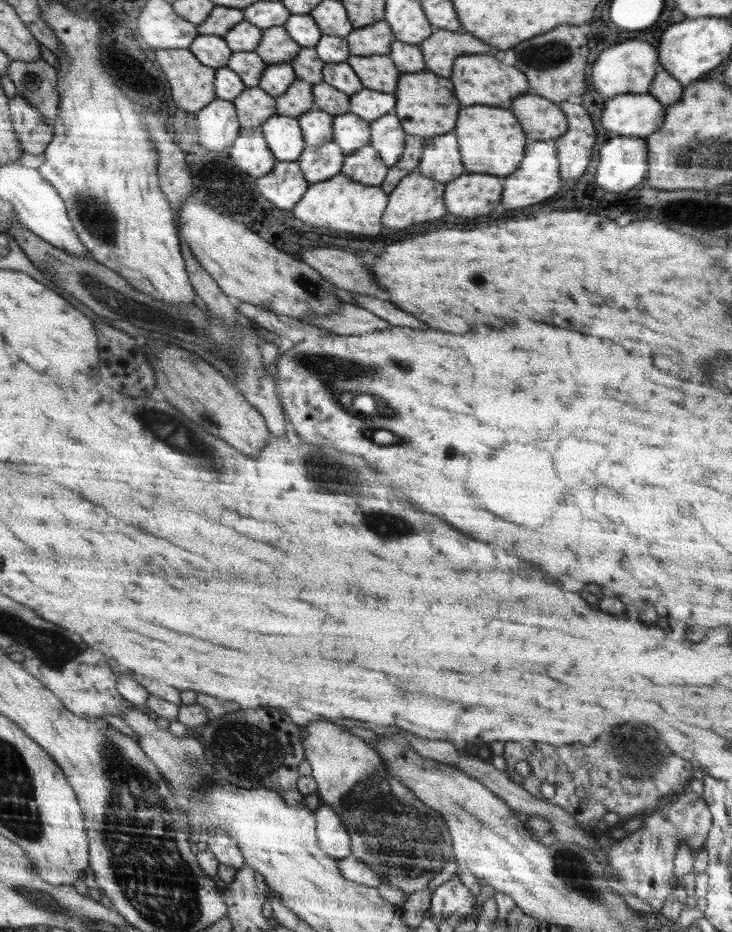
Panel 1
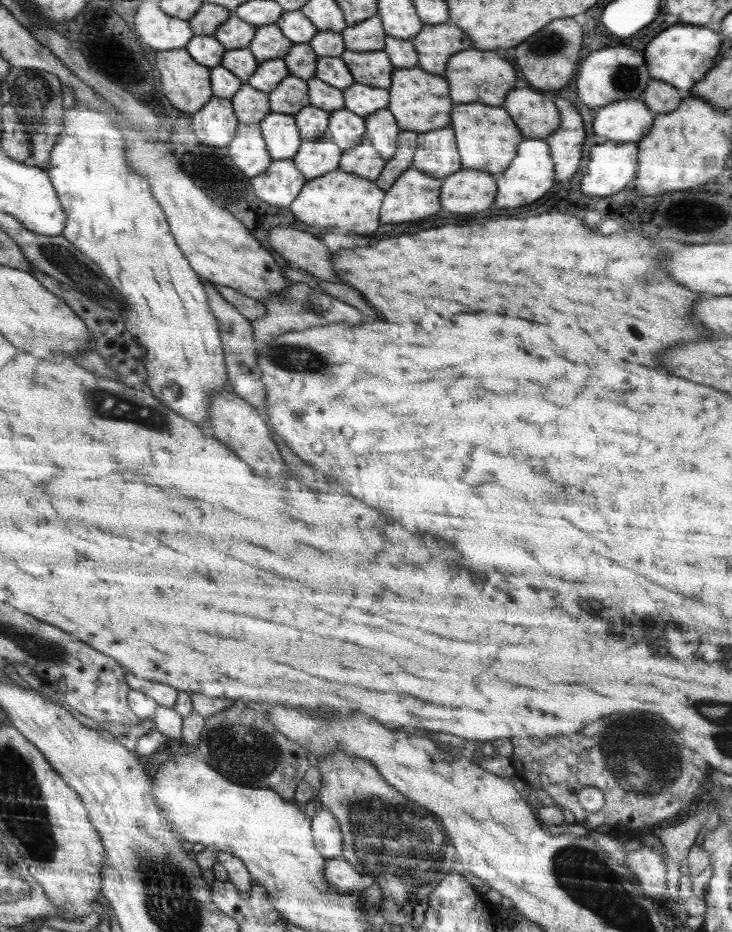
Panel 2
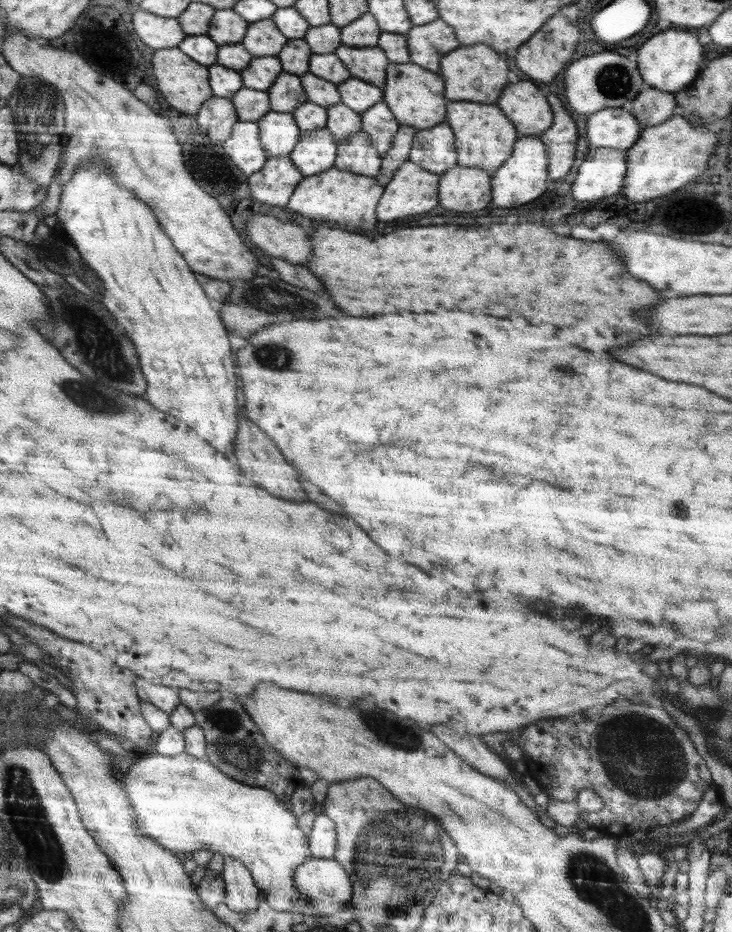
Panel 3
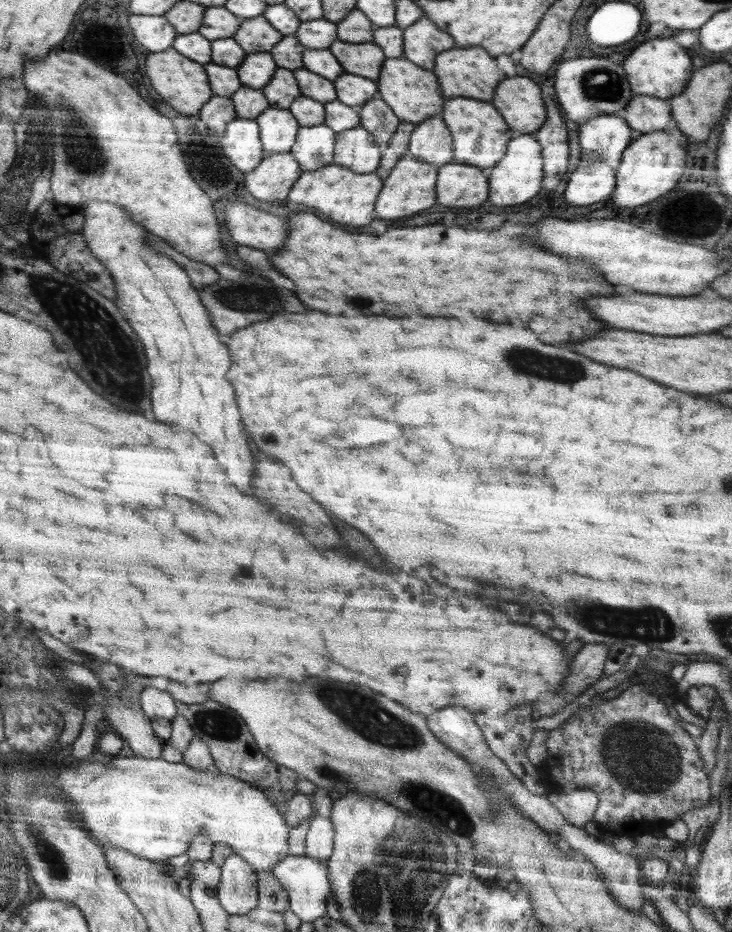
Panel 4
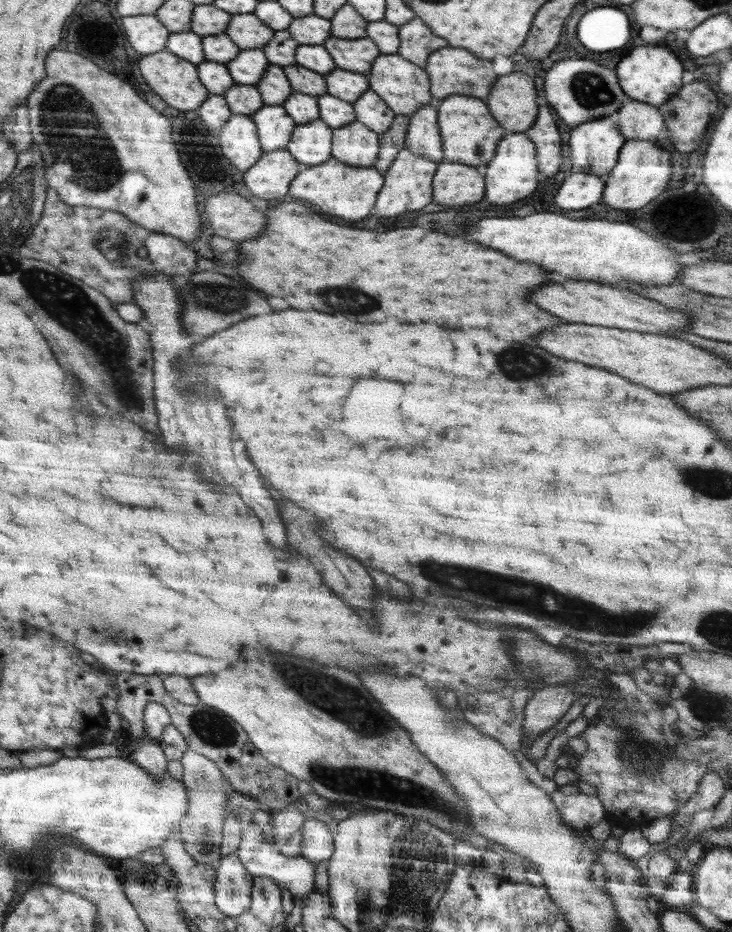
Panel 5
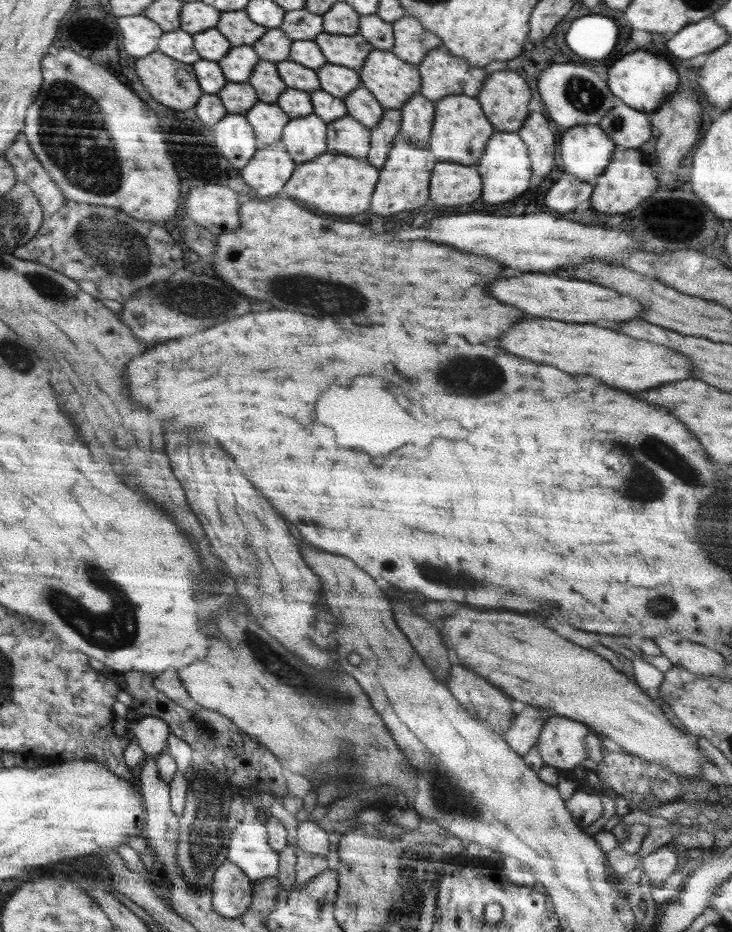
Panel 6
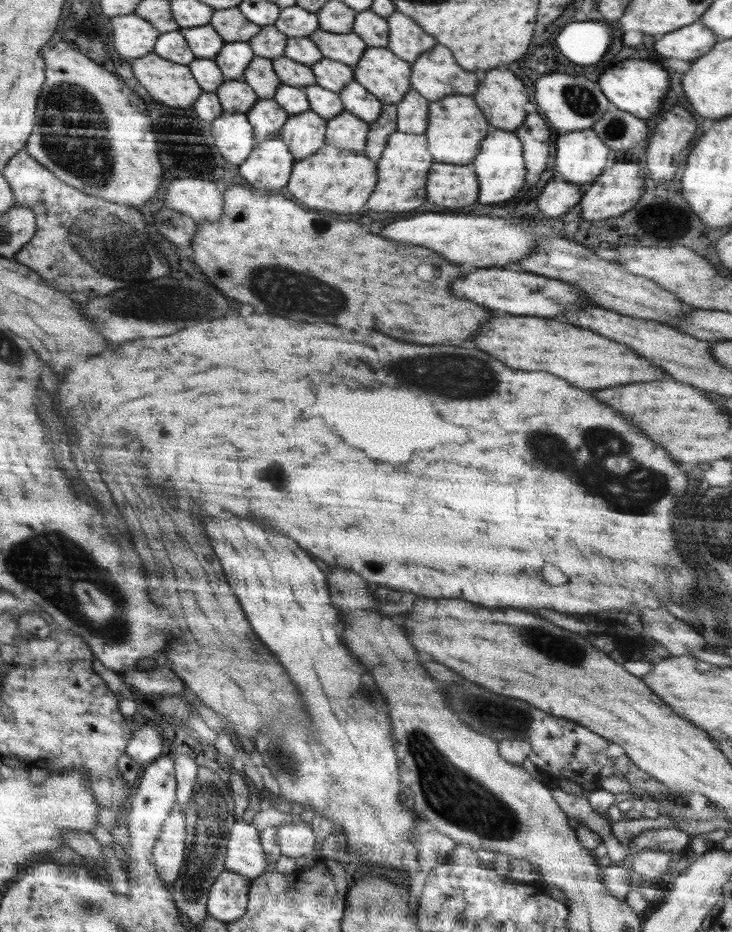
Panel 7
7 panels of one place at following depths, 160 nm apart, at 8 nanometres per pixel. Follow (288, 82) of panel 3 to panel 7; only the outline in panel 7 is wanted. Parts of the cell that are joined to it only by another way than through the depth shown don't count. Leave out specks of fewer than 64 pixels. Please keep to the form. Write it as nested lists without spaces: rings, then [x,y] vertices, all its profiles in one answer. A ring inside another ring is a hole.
[[[258,56],[247,65],[242,80],[255,89],[260,99],[273,99],[276,90],[282,84],[273,69],[273,59]]]

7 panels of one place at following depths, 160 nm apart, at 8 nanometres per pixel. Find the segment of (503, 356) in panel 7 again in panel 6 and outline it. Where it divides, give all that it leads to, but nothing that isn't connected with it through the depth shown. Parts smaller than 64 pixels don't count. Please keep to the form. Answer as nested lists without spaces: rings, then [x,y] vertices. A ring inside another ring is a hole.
[[[546,318],[524,320],[524,324],[516,324],[516,328],[512,328],[504,340],[500,340],[500,346],[508,348],[510,354],[520,358],[536,360],[536,364],[556,364],[556,368],[564,368],[564,372],[600,376],[600,380],[612,384],[614,388],[634,392],[686,380],[693,374],[688,358],[680,352],[594,324],[570,324]]]

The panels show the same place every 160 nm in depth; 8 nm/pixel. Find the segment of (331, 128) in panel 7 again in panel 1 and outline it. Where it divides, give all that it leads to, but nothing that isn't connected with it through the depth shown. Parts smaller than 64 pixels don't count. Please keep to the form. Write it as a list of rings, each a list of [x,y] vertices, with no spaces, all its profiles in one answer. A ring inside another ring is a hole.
[[[371,145],[359,148],[354,153],[346,155],[342,174],[360,184],[380,187],[387,176],[389,168],[380,159],[378,152]]]

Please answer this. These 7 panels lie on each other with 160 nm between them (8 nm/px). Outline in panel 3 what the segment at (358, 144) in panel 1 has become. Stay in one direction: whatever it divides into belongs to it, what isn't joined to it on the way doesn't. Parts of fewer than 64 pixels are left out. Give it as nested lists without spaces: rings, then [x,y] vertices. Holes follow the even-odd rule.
[[[344,103],[327,108],[327,125],[338,144],[346,143],[350,137],[362,131],[361,113],[354,112]]]

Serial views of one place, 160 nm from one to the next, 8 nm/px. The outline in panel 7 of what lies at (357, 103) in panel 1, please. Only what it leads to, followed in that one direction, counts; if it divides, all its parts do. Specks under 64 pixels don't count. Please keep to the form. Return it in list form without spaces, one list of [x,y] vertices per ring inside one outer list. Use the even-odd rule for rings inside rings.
[[[323,58],[312,66],[318,86],[332,92],[340,92],[348,83],[355,80],[354,68],[338,60]]]

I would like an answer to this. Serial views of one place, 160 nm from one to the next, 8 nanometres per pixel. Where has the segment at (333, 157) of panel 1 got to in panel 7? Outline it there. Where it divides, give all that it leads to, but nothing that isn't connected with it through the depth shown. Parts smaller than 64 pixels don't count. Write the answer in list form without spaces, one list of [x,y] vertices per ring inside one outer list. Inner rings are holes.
[[[312,110],[290,118],[281,128],[280,136],[290,146],[292,157],[296,161],[315,154],[326,144],[327,120]]]

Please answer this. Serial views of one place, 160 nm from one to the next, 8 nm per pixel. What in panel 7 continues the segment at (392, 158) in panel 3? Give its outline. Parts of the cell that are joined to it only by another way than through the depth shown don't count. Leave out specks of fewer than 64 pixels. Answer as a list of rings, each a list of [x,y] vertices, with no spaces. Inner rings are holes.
[[[383,105],[382,114],[375,122],[369,123],[366,147],[363,156],[370,156],[370,160],[376,163],[382,157],[389,136],[397,131],[397,107],[396,105]]]

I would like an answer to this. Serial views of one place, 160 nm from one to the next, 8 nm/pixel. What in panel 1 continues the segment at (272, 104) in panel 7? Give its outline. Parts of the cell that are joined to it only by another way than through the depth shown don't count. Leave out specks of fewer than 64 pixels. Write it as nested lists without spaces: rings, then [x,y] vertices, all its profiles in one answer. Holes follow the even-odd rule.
[[[276,114],[261,127],[278,162],[296,161],[304,152],[306,141],[302,138],[300,127],[297,117]]]

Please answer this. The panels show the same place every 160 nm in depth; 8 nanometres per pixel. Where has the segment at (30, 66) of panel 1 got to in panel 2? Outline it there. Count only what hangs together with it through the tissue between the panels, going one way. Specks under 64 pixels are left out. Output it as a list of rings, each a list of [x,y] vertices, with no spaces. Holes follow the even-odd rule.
[[[12,67],[5,78],[11,96],[10,103],[21,116],[29,134],[30,157],[26,164],[36,164],[36,167],[46,169],[49,163],[52,147],[58,142],[57,136],[63,127],[62,83],[57,76],[40,69]]]

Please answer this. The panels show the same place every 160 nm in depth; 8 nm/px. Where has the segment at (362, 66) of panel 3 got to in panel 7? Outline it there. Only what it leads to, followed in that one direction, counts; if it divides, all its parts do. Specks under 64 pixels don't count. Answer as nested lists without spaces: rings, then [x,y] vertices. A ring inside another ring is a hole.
[[[318,28],[308,37],[316,44],[318,50],[321,50],[323,58],[338,60],[353,68],[368,47],[363,37],[354,31],[348,34],[332,34],[332,32]]]

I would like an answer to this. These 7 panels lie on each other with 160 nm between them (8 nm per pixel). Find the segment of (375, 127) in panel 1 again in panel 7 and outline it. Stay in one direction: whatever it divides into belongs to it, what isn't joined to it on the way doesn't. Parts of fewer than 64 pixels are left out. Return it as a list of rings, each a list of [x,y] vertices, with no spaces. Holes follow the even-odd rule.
[[[355,80],[338,92],[346,111],[354,113],[364,122],[372,123],[382,114],[382,102]]]

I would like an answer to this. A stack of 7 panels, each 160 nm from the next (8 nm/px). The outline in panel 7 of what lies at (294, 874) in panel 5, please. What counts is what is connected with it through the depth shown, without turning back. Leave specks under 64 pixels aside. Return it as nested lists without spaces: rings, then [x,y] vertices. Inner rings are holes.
[[[235,820],[229,830],[224,868],[249,879],[256,879],[271,870],[262,845],[262,832],[254,823]]]

